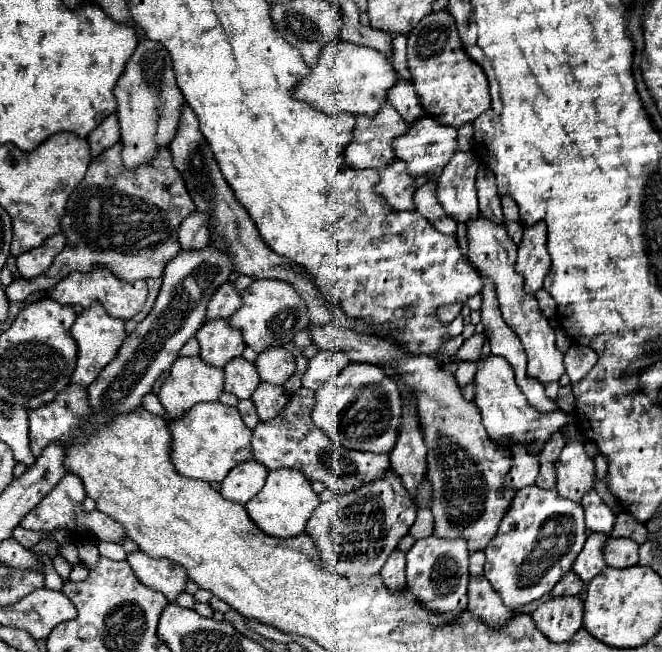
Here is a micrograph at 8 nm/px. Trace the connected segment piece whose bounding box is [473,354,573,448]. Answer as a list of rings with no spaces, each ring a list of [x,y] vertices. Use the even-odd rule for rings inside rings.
[[[495,354],[481,356],[475,360],[475,366],[477,366],[475,378],[473,378],[475,406],[481,410],[483,426],[487,430],[489,438],[495,438],[495,442],[499,442],[501,446],[505,446],[509,440],[513,440],[513,442],[527,444],[527,448],[531,444],[543,448],[545,438],[549,438],[553,432],[565,428],[565,424],[573,420],[573,414],[563,412],[563,410],[555,410],[551,414],[539,414],[535,408],[527,406],[523,392],[515,384],[511,366],[501,356],[495,356]]]

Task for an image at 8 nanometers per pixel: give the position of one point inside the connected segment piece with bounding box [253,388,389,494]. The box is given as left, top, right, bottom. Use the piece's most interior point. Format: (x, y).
(291, 440)

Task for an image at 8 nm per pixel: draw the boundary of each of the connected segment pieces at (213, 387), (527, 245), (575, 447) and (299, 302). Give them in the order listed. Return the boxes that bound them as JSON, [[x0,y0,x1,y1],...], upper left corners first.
[[159,356,223,418],[515,220,551,292],[555,438,595,502],[231,278,309,352]]

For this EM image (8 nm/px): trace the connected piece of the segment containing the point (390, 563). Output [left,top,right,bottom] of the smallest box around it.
[381,548,407,590]

